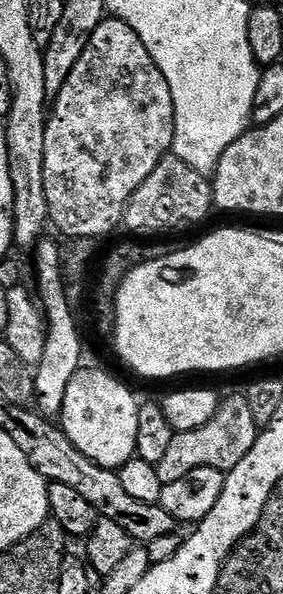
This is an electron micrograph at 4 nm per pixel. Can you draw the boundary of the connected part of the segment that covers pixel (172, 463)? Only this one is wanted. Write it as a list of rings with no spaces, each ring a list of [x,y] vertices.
[[[247,395],[232,396],[229,400],[227,397],[221,403],[218,414],[214,414],[214,418],[206,422],[206,426],[198,426],[198,430],[173,435],[170,450],[166,450],[166,458],[162,458],[162,462],[156,464],[158,478],[166,485],[178,482],[178,478],[186,478],[190,470],[199,468],[213,468],[227,474],[234,466],[238,466],[238,462],[242,462],[242,458],[246,458],[246,454],[250,454],[257,435],[258,429],[254,422],[254,414],[250,414]]]

